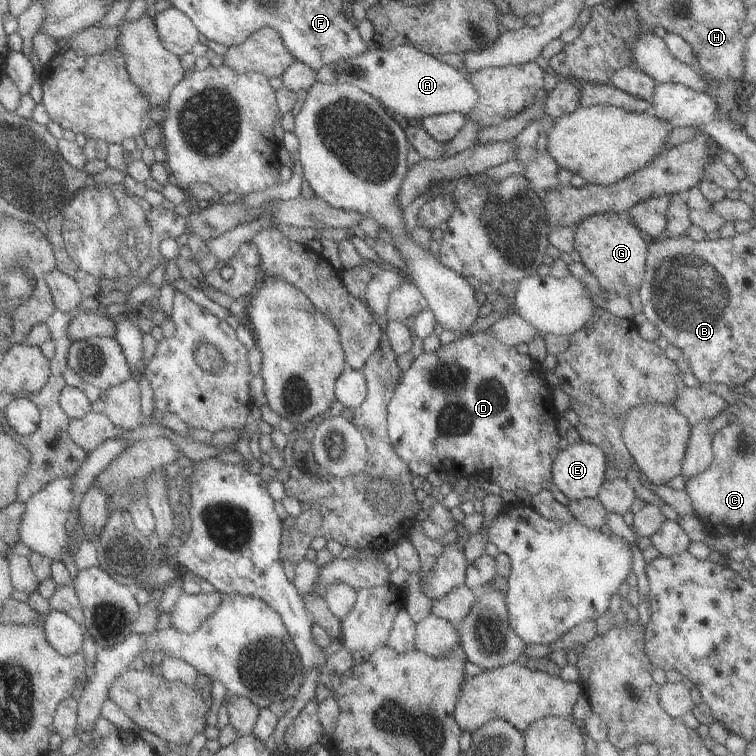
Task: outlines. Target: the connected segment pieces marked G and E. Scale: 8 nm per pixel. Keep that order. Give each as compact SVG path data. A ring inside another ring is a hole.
M597 213L586 216L573 226L572 235L580 263L593 274L605 293L624 298L635 294L642 283L649 243L639 228L618 213Z
M577 442L560 450L551 464L551 485L569 501L596 498L605 480L606 460L594 444Z

